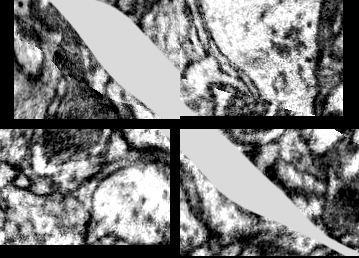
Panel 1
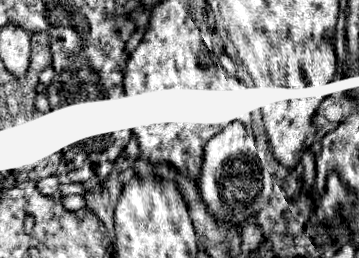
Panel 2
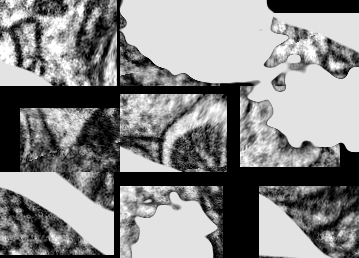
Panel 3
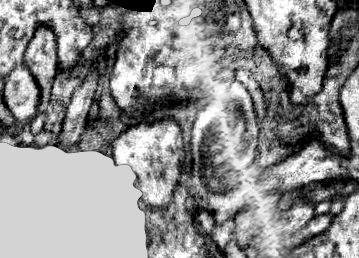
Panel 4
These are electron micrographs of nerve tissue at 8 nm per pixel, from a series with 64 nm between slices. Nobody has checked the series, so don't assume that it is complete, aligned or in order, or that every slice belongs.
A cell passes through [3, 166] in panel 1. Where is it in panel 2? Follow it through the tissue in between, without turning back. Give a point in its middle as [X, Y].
[49, 187]

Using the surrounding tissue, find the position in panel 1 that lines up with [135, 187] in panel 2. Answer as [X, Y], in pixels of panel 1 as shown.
[124, 163]

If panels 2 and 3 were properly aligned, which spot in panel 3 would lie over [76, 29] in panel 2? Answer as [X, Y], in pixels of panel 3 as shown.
[60, 19]

